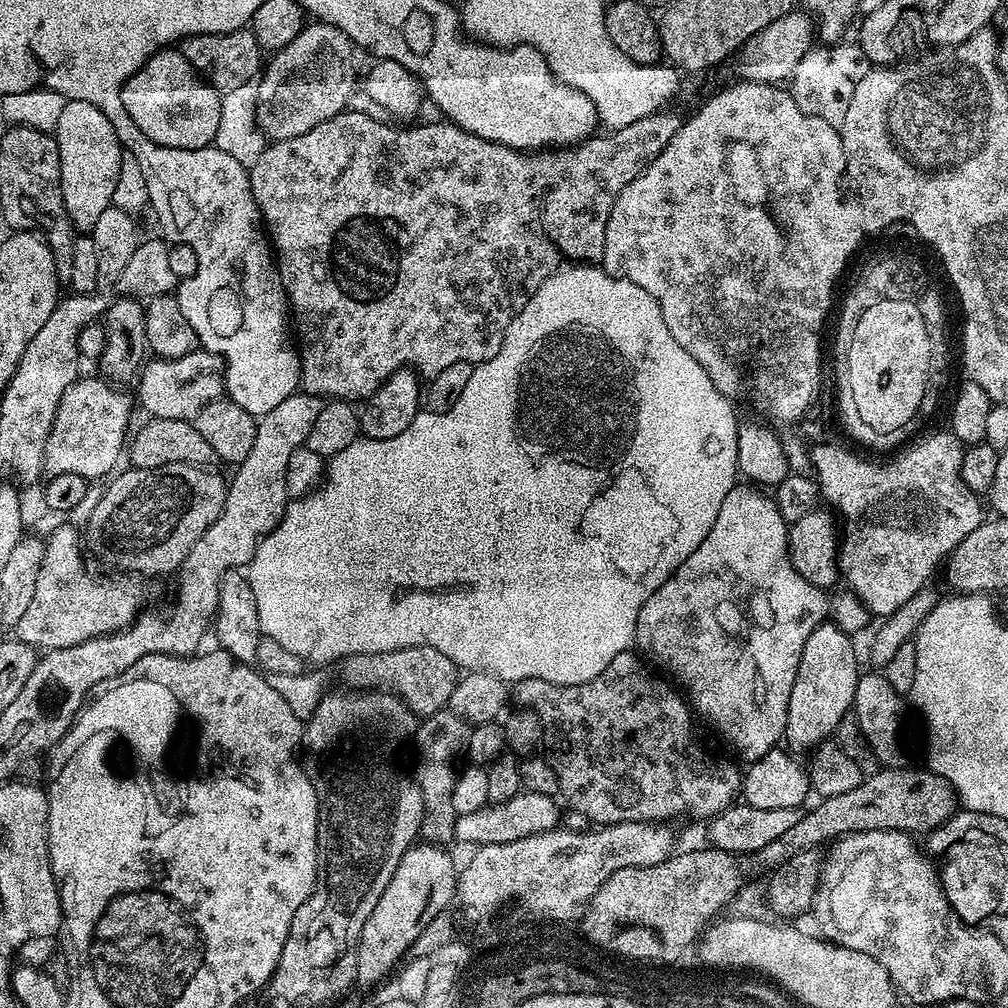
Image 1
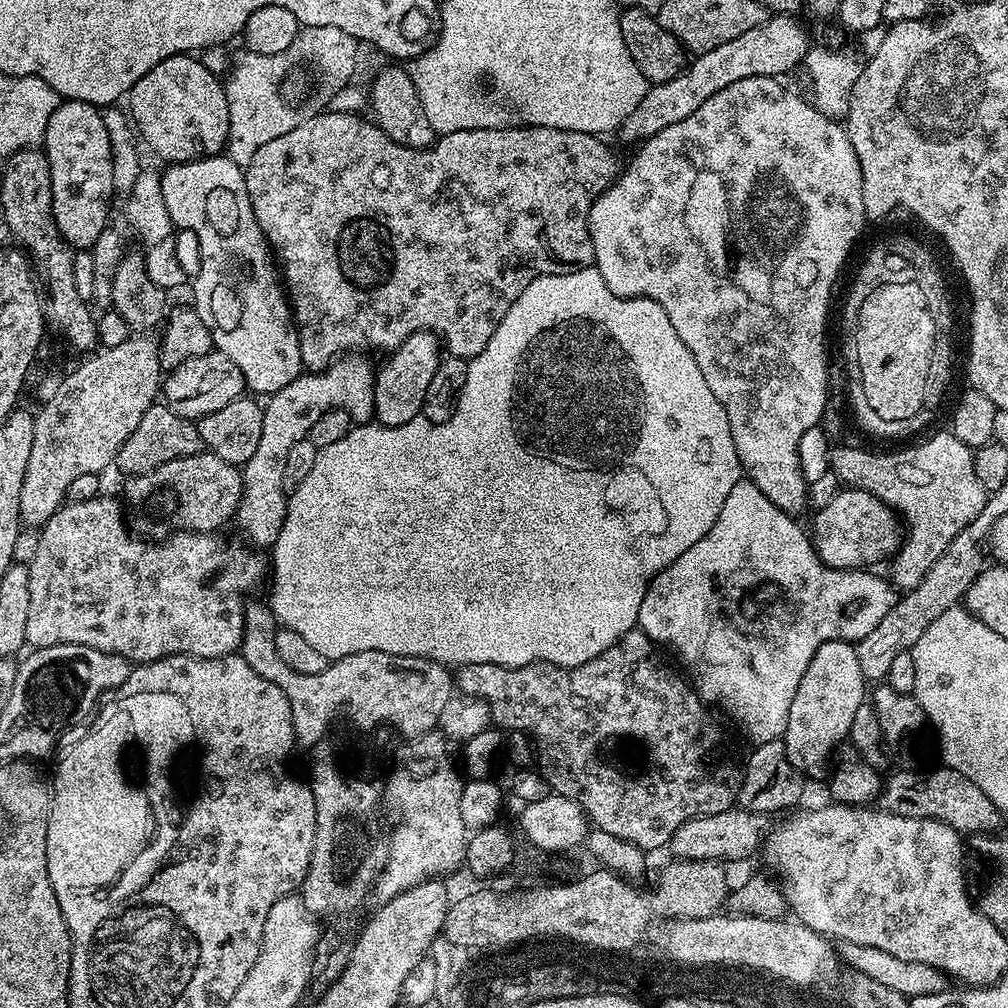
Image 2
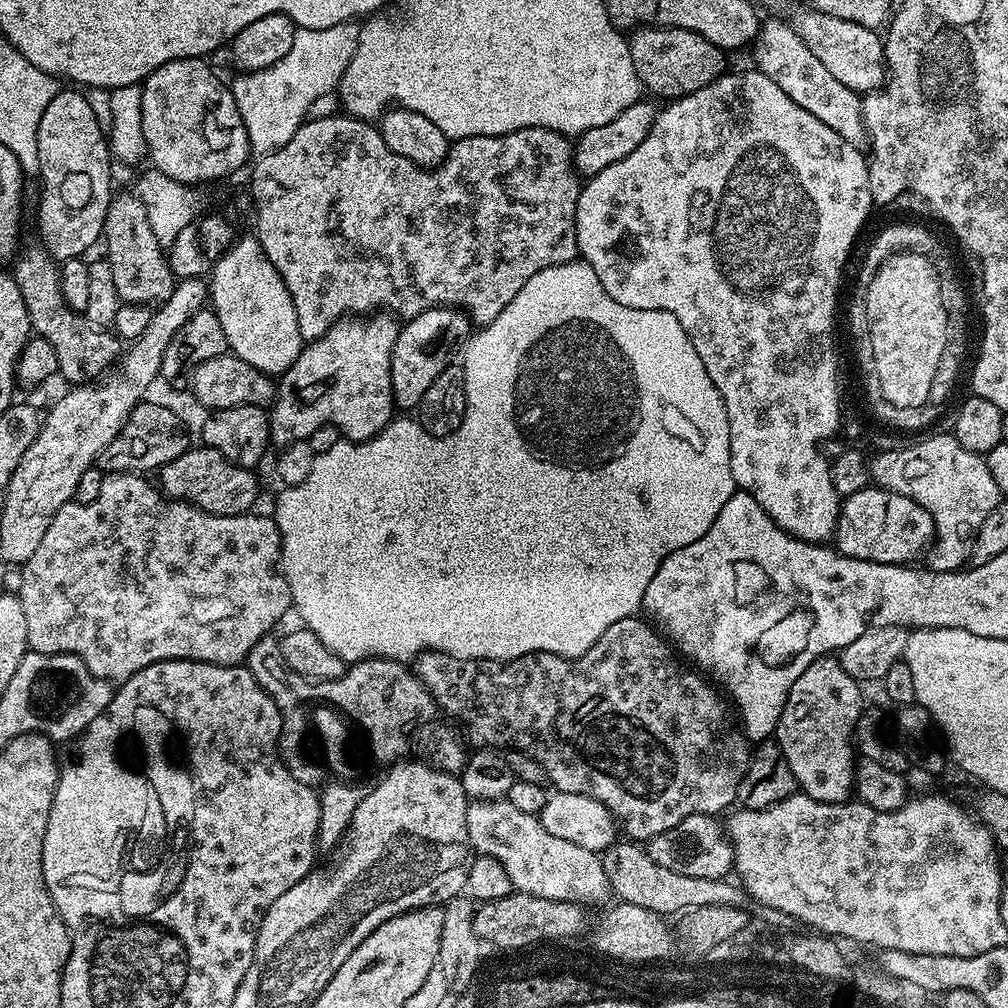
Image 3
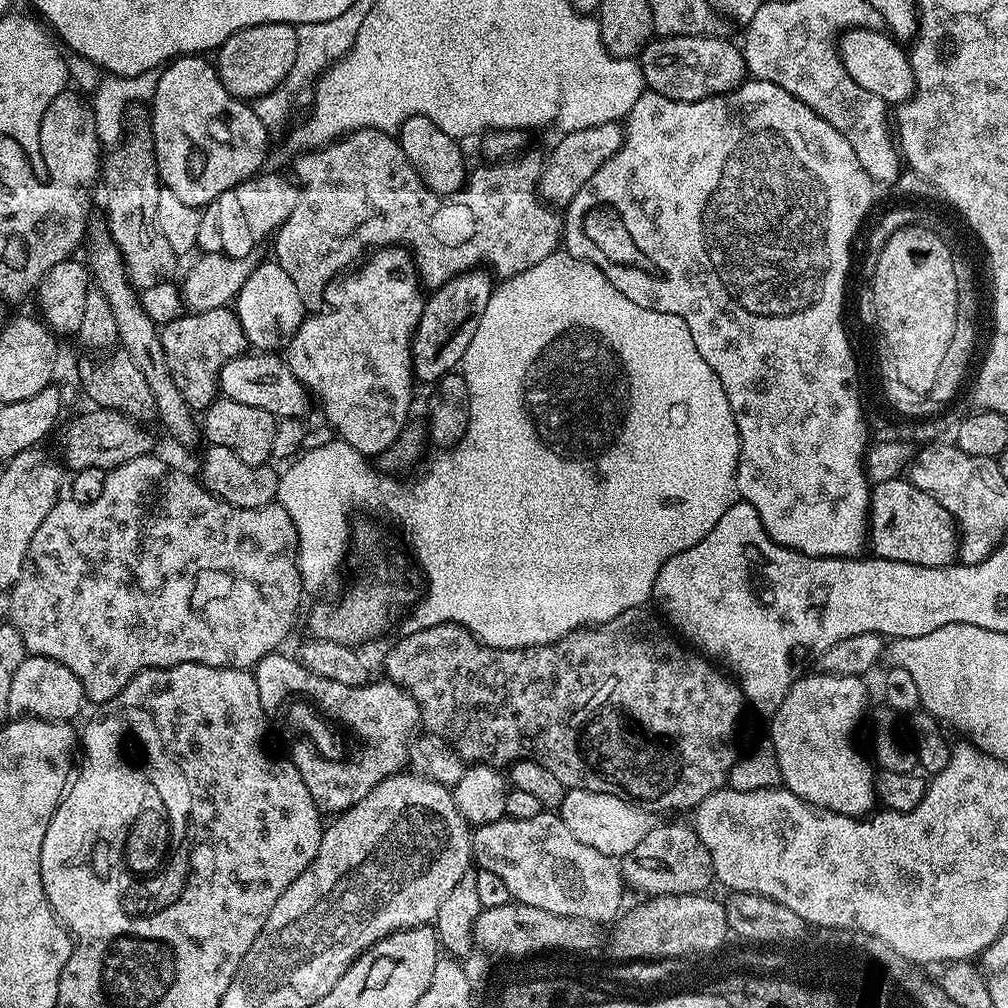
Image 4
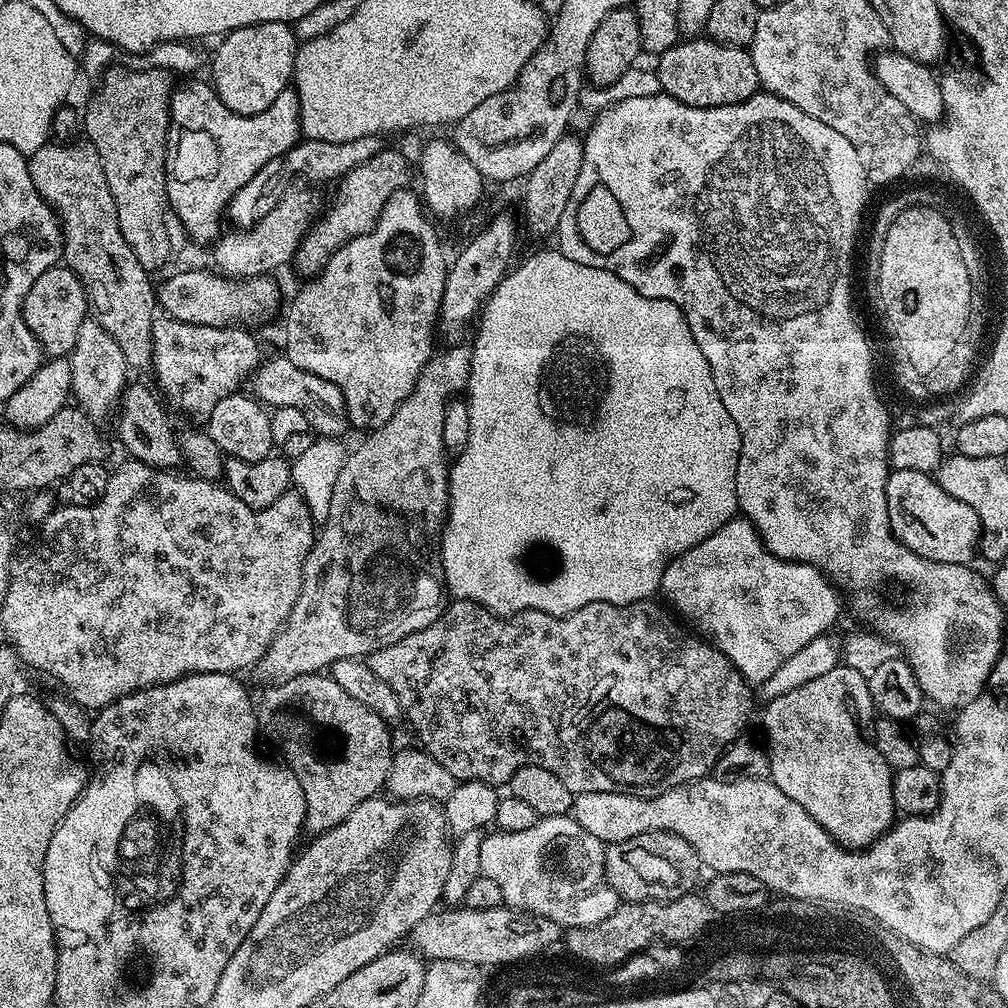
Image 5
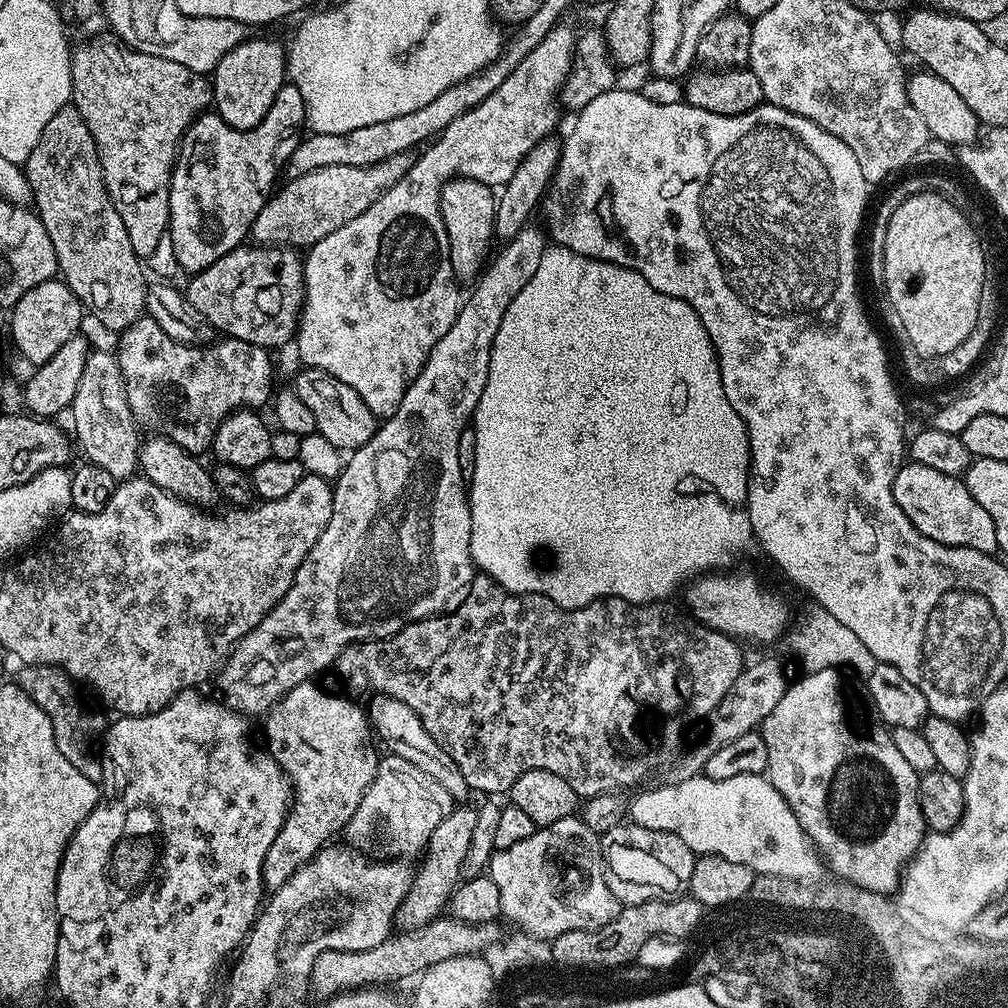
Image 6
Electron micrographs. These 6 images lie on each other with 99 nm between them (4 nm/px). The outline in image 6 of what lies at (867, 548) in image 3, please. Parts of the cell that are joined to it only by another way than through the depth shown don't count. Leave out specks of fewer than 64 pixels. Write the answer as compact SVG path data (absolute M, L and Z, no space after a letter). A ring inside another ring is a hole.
M906 462L894 478L892 493L894 502L902 506L902 514L906 514L926 538L955 548L973 548L989 554L997 551L998 534L994 534L994 521L978 502L974 502L974 494L970 494L961 477L942 474L931 466Z

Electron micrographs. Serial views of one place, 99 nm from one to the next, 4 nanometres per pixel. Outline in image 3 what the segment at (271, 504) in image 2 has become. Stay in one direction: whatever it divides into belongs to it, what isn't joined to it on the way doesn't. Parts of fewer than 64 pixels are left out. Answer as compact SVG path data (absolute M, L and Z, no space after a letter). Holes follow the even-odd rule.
M372 314L367 318L345 318L338 321L322 338L305 343L294 366L279 377L276 399L270 405L270 440L273 445L287 446L295 440L307 440L318 426L332 424L349 440L372 440L392 419L392 382L390 364L394 342L401 325L391 315Z

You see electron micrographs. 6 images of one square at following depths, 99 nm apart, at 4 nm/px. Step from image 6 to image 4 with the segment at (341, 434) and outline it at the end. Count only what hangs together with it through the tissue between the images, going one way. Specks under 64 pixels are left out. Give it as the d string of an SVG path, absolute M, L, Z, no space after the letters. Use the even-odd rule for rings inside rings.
M257 351L256 356L245 354L226 362L220 371L219 395L225 400L242 402L245 406L258 406L258 410L270 410L280 420L304 418L308 412L310 393L293 374L279 355Z

